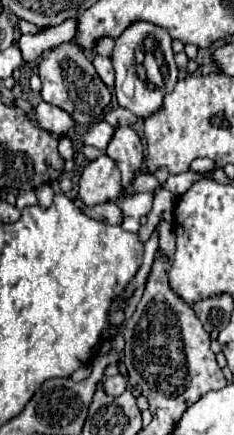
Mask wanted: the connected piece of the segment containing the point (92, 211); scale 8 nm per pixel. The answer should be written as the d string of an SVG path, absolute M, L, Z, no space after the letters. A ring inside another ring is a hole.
M75 196L73 202L89 218L109 222L109 224L121 224L121 210L119 210L119 206L115 202L103 202L103 204L95 204L95 206L85 206L79 196Z

